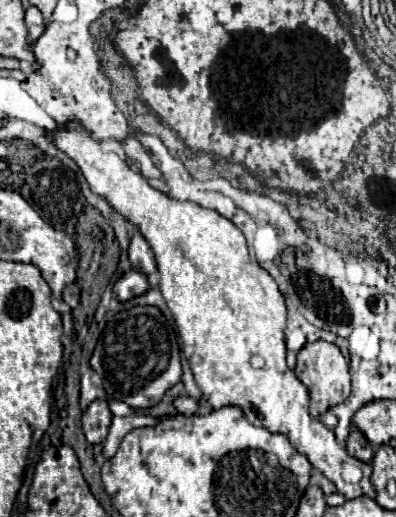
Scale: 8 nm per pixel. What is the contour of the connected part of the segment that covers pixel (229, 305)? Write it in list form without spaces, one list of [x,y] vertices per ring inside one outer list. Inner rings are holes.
[[[70,120],[64,126],[46,132],[56,148],[66,152],[80,166],[84,178],[90,184],[90,190],[110,202],[110,206],[120,212],[128,222],[132,222],[156,256],[156,266],[160,272],[160,292],[174,316],[176,330],[182,340],[182,352],[190,364],[194,380],[202,390],[204,398],[212,404],[214,410],[224,406],[240,406],[246,420],[254,426],[264,426],[270,432],[282,432],[288,436],[292,446],[304,454],[314,468],[318,468],[328,480],[332,480],[338,492],[346,498],[358,496],[376,496],[376,490],[370,482],[372,468],[356,458],[350,458],[346,450],[336,442],[334,434],[318,420],[308,414],[308,388],[296,378],[296,374],[286,366],[286,304],[284,296],[278,290],[274,278],[262,270],[258,264],[250,262],[246,248],[246,238],[228,218],[216,210],[202,208],[194,202],[180,202],[168,194],[156,190],[148,180],[128,162],[120,160],[114,152],[104,152],[100,140],[94,138],[90,130],[78,120]],[[260,356],[264,360],[262,368],[252,368],[250,358]]]

